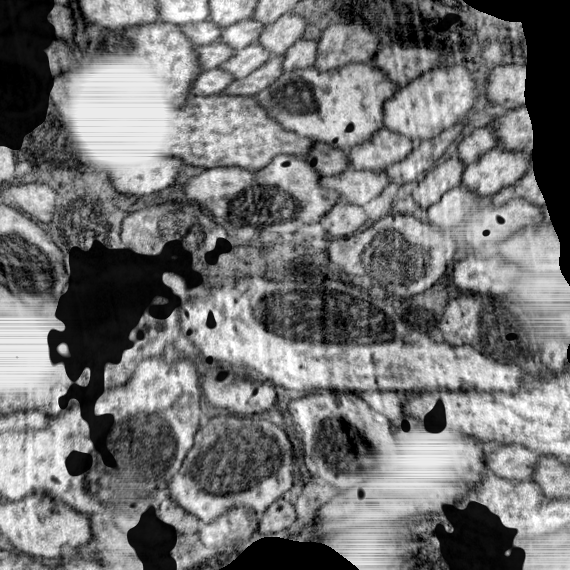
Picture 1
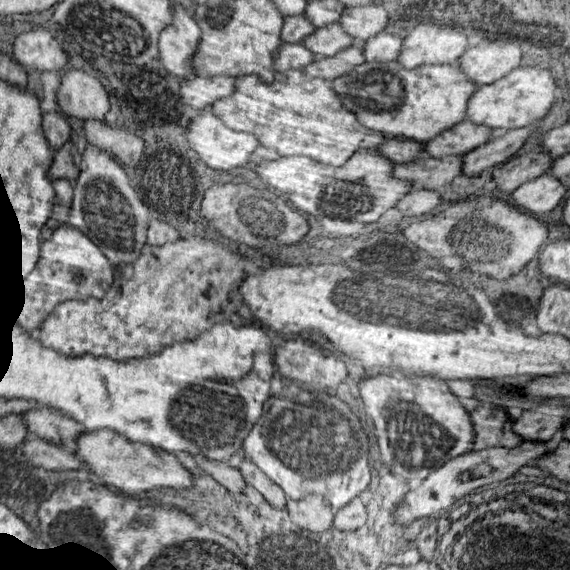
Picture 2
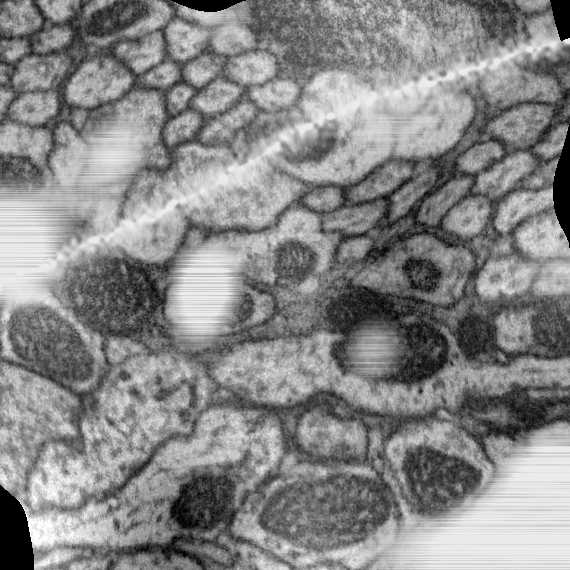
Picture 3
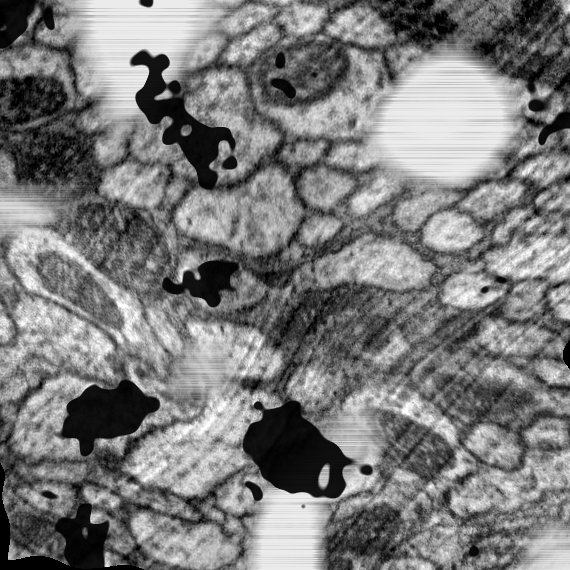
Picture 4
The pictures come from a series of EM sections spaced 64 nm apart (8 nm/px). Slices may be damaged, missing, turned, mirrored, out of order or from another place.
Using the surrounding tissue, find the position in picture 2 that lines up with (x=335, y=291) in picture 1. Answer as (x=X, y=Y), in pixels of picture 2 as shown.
(x=420, y=273)

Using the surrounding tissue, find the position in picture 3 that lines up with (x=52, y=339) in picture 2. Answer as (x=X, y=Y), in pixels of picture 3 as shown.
(x=51, y=490)

